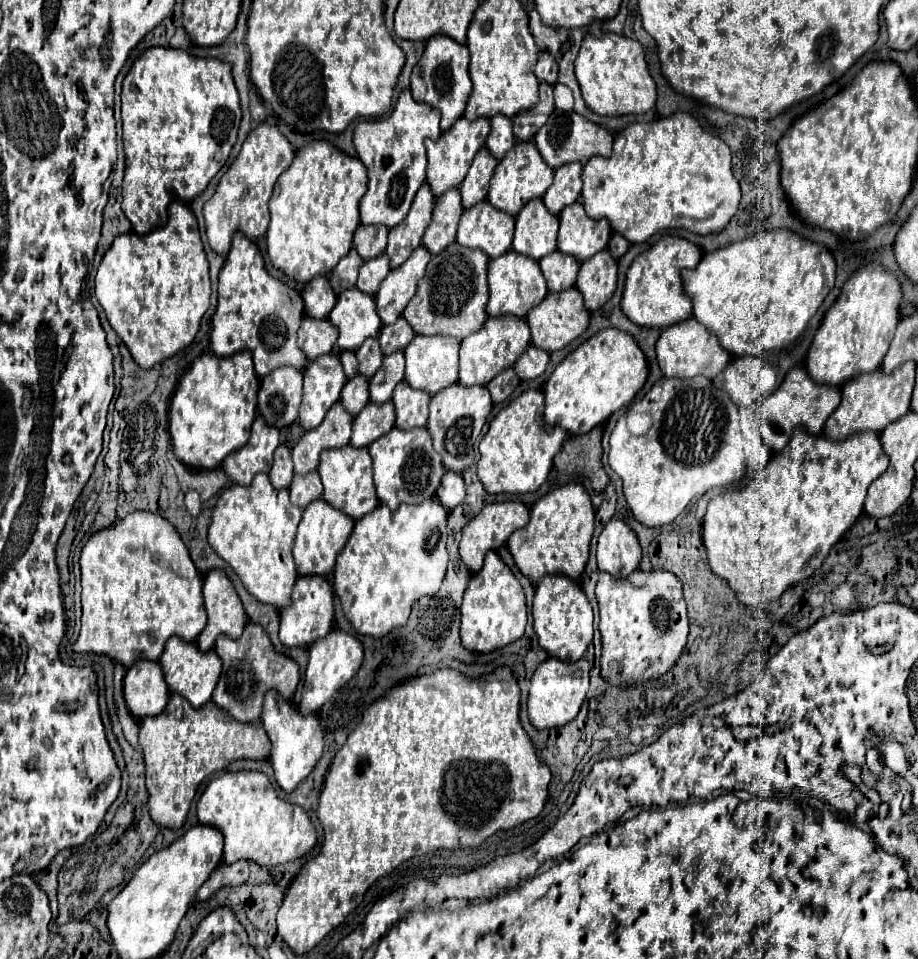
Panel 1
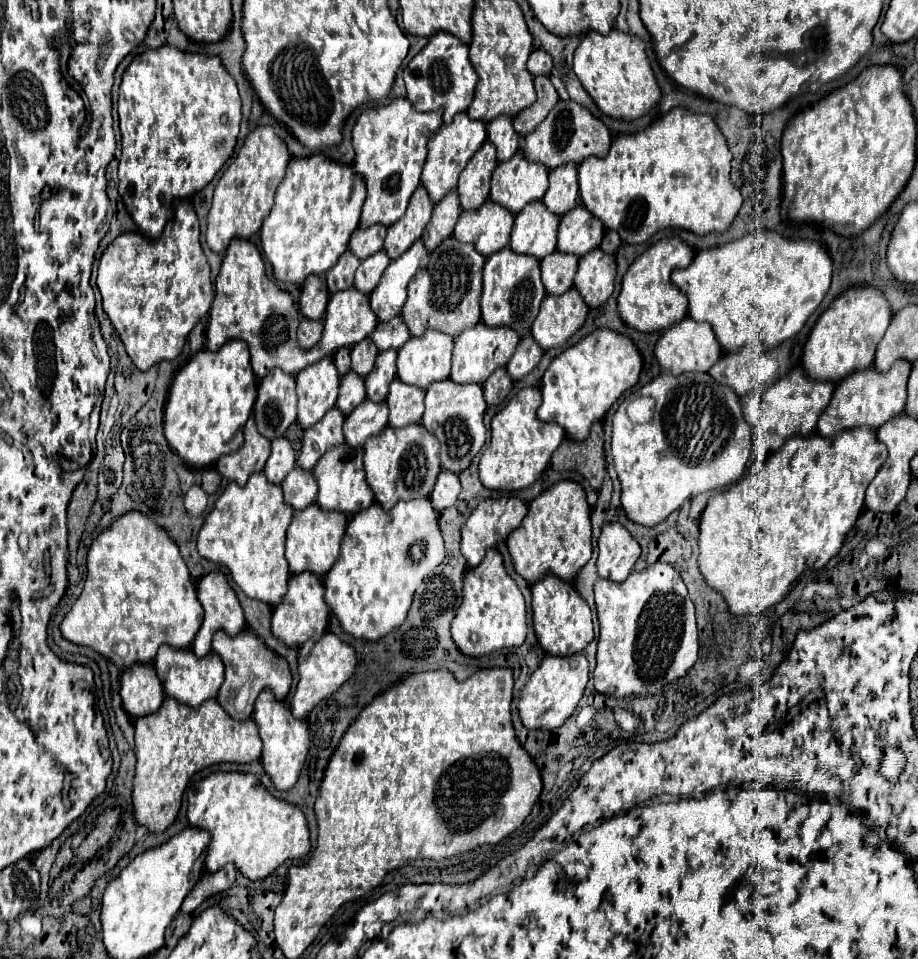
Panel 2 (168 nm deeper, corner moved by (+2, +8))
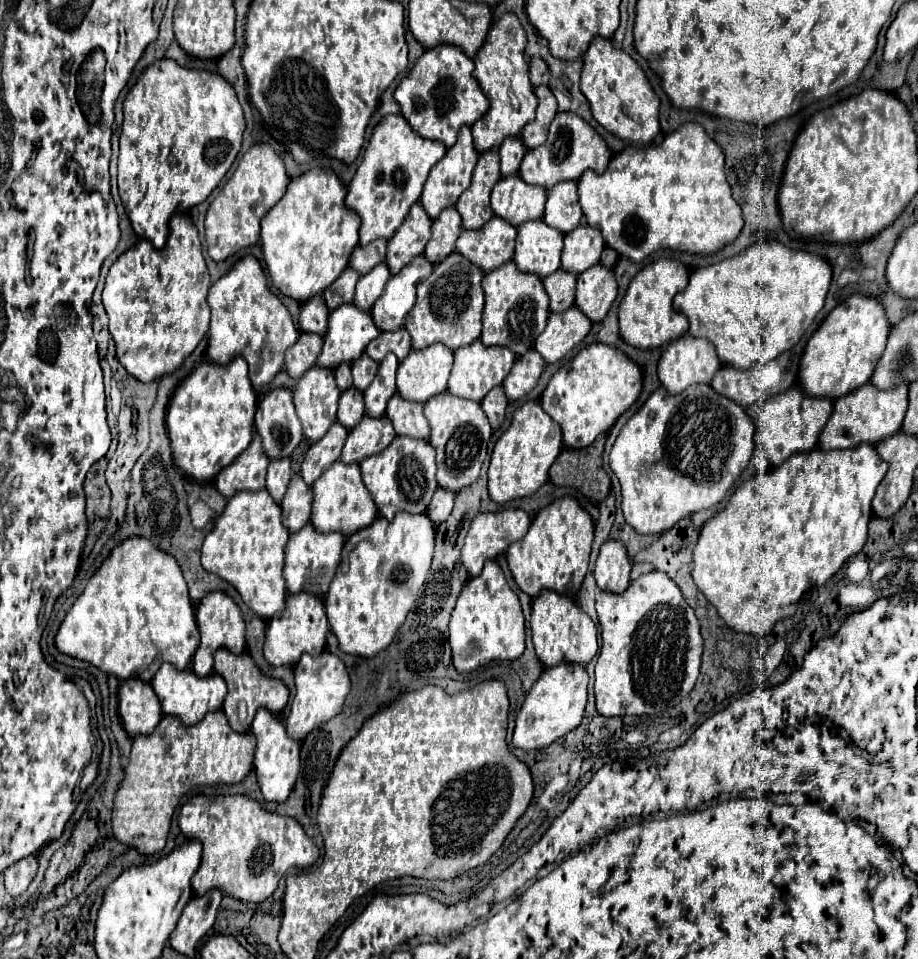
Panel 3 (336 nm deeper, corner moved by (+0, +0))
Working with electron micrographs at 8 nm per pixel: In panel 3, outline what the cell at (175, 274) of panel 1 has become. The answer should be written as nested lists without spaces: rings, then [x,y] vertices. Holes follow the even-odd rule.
[[[173,216],[163,248],[155,248],[143,240],[123,252],[107,274],[103,306],[117,346],[117,360],[139,382],[153,382],[165,374],[173,374],[209,330],[209,272],[201,254],[197,228],[185,216]]]

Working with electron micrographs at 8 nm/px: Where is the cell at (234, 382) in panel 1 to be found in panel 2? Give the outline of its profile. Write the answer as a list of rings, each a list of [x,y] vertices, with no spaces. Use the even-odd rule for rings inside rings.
[[[231,340],[219,352],[197,352],[175,376],[165,406],[165,438],[173,450],[197,468],[213,466],[219,456],[243,444],[243,426],[257,398],[257,378],[251,372],[247,344]]]

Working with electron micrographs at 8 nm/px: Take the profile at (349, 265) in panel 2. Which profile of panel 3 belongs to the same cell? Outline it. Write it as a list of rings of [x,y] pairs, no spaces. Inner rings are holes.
[[[345,268],[345,272],[323,292],[325,304],[331,310],[337,308],[339,304],[351,304],[357,280],[359,280],[359,274],[353,268]]]

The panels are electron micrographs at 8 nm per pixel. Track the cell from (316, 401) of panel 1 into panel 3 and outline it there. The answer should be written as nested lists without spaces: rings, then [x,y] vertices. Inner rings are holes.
[[[313,366],[299,378],[293,390],[297,416],[303,424],[303,434],[309,442],[321,440],[329,426],[335,422],[339,388],[333,380],[333,370]]]

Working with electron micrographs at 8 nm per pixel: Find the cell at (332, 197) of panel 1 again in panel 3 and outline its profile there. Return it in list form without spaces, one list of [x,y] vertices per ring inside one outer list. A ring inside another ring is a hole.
[[[313,168],[313,170],[307,170],[305,174],[293,178],[289,182],[287,194],[261,220],[263,258],[265,258],[265,264],[271,272],[273,284],[281,294],[285,294],[285,296],[303,304],[305,300],[325,292],[341,276],[341,272],[347,268],[349,256],[359,242],[361,220],[355,212],[347,210],[345,194],[347,194],[347,188],[341,184],[341,180],[335,176],[333,170]]]

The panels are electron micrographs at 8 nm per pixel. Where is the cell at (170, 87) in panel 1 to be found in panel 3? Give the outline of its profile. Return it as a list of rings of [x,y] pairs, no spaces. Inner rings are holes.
[[[159,60],[151,64],[123,102],[123,130],[119,152],[119,194],[131,226],[139,238],[163,248],[169,234],[169,220],[189,208],[201,204],[225,178],[241,148],[245,130],[243,110],[237,102],[233,86],[215,72],[183,68],[175,60]]]

